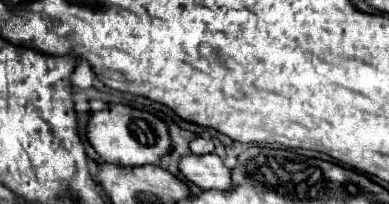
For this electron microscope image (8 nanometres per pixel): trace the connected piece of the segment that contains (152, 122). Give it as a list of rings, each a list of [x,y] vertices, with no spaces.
[[[114,104],[106,110],[94,112],[88,124],[88,140],[104,162],[124,168],[158,164],[160,158],[170,150],[170,132],[166,122],[152,112],[130,108],[124,104]]]

